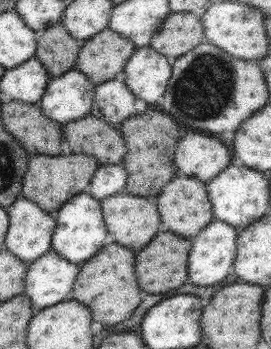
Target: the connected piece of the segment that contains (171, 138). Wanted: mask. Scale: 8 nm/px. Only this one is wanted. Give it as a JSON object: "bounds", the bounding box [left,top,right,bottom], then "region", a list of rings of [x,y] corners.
{"bounds":[116,108,181,198],"region":[[[146,108],[133,117],[125,118],[116,126],[126,147],[126,154],[120,162],[127,174],[123,186],[126,194],[140,198],[154,198],[164,184],[174,177],[176,167],[173,163],[173,152],[176,141],[180,138],[178,126],[181,125],[168,114],[152,108]]]}

